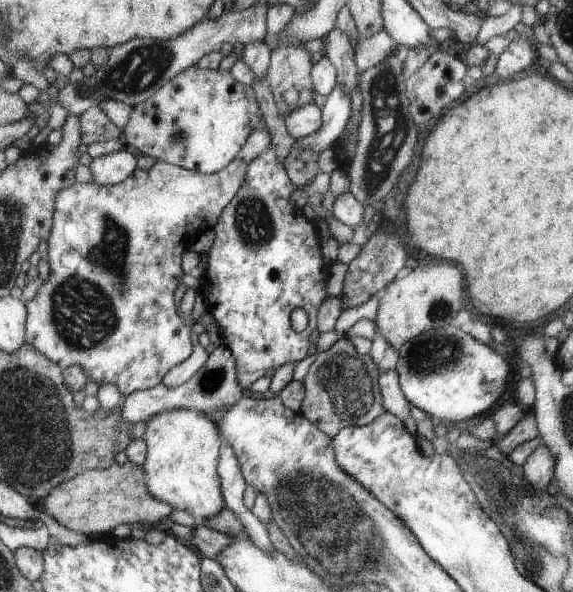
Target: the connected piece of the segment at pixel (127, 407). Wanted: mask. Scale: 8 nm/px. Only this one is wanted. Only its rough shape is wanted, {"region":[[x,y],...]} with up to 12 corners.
{"region":[[218,346],[185,384],[124,396],[135,424],[173,409],[220,415],[242,395],[235,357]]}

